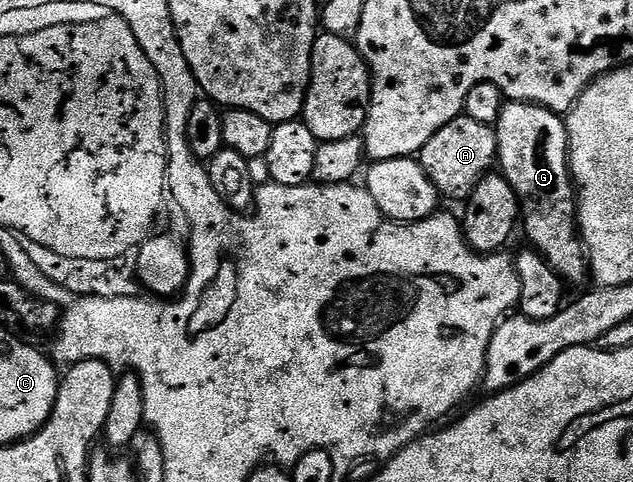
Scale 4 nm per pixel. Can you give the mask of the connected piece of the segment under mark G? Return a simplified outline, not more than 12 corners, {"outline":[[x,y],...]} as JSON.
{"outline":[[507,101],[501,175],[521,233],[564,282],[589,277],[567,123]]}

